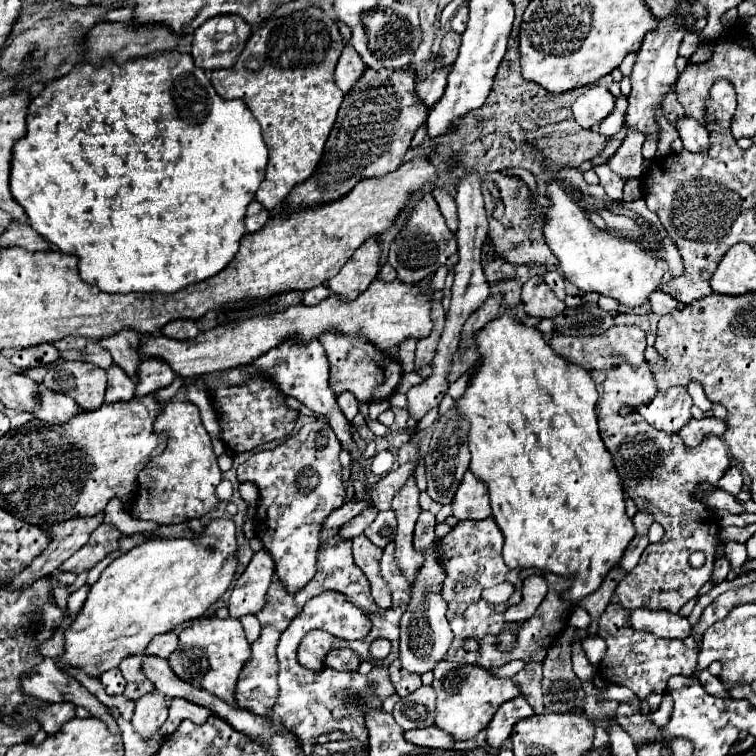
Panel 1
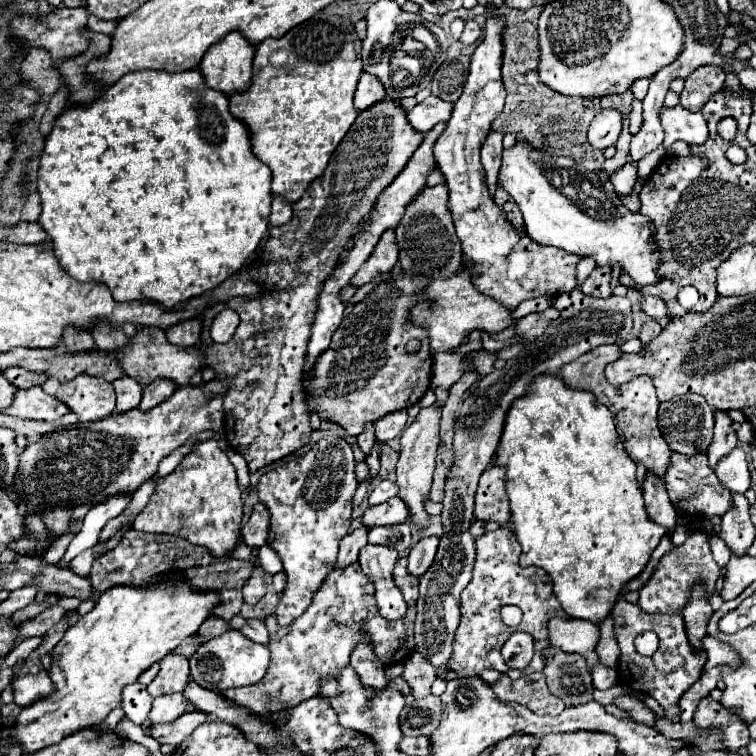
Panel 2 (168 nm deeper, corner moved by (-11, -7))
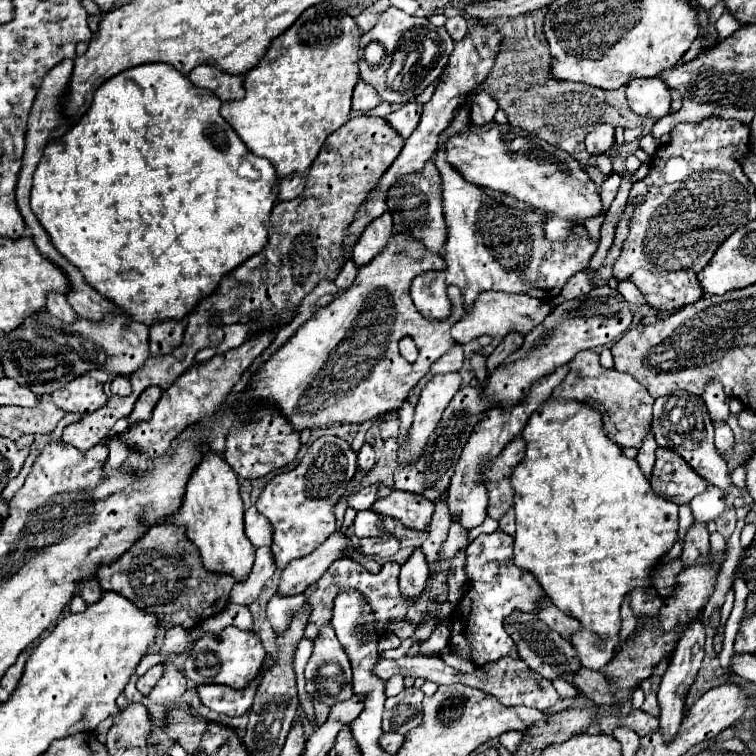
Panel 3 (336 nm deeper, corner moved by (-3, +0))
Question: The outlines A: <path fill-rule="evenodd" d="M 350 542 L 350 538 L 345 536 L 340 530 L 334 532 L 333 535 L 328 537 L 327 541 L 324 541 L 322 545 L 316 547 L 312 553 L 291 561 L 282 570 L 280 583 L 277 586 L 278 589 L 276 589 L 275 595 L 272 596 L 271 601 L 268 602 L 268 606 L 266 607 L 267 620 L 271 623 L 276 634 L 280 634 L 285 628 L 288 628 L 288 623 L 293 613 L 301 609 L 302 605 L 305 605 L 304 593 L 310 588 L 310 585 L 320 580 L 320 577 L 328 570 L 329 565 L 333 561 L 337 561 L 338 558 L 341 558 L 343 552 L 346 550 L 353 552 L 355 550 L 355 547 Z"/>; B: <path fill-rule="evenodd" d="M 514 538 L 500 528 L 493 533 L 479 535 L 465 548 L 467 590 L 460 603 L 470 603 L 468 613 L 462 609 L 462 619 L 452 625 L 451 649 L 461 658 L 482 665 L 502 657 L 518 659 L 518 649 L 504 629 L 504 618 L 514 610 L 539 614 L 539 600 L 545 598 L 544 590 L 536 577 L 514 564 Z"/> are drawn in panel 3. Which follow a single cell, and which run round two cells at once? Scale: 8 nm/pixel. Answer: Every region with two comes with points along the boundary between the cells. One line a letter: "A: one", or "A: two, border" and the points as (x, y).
A: two, border (275, 594), (278, 593), (284, 596), (298, 593), (303, 594)
B: one

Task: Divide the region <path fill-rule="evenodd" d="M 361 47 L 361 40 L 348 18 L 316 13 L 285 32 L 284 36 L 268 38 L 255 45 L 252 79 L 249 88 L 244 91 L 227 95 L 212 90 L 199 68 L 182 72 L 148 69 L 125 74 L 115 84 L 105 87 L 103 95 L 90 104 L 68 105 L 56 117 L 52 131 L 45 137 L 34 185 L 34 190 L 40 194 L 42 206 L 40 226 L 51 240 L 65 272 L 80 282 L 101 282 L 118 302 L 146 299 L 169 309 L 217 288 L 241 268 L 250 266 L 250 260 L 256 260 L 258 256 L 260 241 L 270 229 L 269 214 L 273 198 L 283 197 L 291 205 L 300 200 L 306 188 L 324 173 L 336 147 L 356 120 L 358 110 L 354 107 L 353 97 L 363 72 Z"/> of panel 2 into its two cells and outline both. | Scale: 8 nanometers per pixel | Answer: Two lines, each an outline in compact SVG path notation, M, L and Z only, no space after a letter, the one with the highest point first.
M318 14L294 26L280 38L255 45L249 88L229 95L229 110L252 134L252 152L272 173L271 191L294 205L306 188L324 173L336 147L358 116L353 97L363 72L362 43L348 18Z
M199 68L182 72L148 69L125 74L115 84L105 87L103 95L97 100L90 104L68 105L56 117L41 149L34 190L40 194L40 226L46 231L60 265L69 276L80 282L101 282L118 302L146 299L169 309L217 288L241 268L250 266L252 258L256 260L260 241L270 229L269 214L275 198L271 191L271 180L270 168L252 152L250 130L229 110L229 95L212 90Z

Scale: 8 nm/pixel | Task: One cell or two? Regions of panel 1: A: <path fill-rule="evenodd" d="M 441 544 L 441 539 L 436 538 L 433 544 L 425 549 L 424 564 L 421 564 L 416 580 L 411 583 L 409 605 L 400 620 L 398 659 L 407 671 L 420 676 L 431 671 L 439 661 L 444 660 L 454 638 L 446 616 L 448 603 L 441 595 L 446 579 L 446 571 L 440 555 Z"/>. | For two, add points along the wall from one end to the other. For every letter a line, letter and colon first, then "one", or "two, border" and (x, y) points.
A: one

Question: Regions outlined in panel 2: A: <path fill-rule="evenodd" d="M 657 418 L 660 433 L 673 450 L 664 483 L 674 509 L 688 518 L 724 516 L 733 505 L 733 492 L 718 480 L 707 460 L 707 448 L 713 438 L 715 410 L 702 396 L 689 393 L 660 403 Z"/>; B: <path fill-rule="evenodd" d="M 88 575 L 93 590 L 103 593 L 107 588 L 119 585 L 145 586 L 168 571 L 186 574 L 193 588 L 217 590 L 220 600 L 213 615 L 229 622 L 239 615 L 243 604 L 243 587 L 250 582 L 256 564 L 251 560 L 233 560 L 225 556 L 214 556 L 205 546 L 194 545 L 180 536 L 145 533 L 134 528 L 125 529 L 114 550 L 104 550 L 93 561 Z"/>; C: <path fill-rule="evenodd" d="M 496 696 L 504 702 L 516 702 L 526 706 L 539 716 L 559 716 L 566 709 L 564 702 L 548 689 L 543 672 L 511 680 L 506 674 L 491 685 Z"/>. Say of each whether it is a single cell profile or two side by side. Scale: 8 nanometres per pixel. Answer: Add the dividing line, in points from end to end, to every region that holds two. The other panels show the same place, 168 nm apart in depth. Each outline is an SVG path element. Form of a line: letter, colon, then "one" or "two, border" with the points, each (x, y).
A: two, border (706, 451), (698, 450), (690, 455), (679, 452), (673, 453)
B: one
C: one

